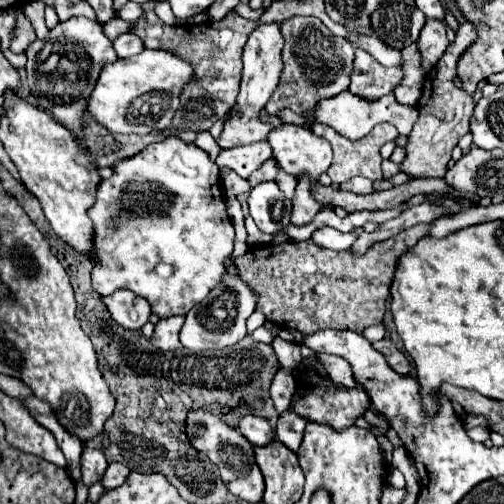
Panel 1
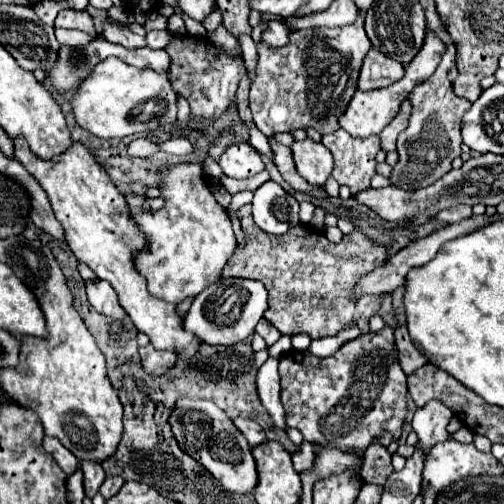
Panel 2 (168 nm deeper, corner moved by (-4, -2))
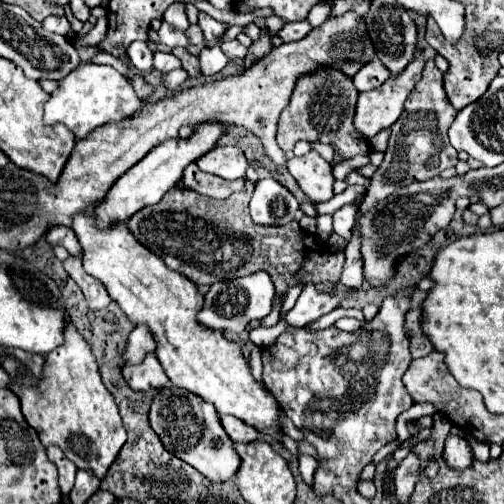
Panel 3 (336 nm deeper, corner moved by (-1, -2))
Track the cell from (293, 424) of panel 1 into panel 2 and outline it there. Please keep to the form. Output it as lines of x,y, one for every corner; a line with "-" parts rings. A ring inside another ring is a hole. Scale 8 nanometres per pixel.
303,440
303,444
293,452
293,464
297,472
305,472
313,466
313,446
307,440

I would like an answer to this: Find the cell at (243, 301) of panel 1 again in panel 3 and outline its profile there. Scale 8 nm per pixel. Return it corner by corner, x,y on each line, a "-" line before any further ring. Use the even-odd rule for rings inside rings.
260,270
256,274
248,274
244,278
216,282
216,284
212,284
210,292
206,294
204,308
198,314
198,320
200,320
200,324
204,324
208,328
216,328
226,334
240,334
252,320
262,320
270,314
274,294
276,294
274,284
264,270

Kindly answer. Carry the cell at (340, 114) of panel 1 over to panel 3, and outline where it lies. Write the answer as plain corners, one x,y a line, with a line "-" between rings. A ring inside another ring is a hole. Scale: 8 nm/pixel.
414,60
404,72
400,72
396,78
390,78
380,86
380,90
362,92
356,104
356,116
354,126
360,130
366,138
376,136
380,130
390,128
402,114
404,102
416,82
420,80
424,62

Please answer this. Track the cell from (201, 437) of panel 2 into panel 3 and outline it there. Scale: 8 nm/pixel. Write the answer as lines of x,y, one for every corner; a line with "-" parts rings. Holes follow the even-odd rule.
166,386
160,390
162,392
152,398
152,404
148,410
150,426
160,436
160,442
176,458
194,466
208,480
218,480
218,482
232,480
240,468
240,458
236,458
234,444
224,432
224,428
220,426
216,408
184,388

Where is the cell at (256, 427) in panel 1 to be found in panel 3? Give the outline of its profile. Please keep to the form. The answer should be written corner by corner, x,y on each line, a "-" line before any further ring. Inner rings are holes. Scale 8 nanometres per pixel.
220,416
220,424
232,442
252,442
258,438
258,432
252,426
240,422
234,416

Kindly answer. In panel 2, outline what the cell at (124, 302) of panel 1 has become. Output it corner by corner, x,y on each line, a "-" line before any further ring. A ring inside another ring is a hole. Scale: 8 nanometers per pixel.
97,280
97,282
87,282
85,286
87,286
87,298
97,312
101,312
113,320
127,318
127,314
123,312
121,304
119,304
119,298
109,282

